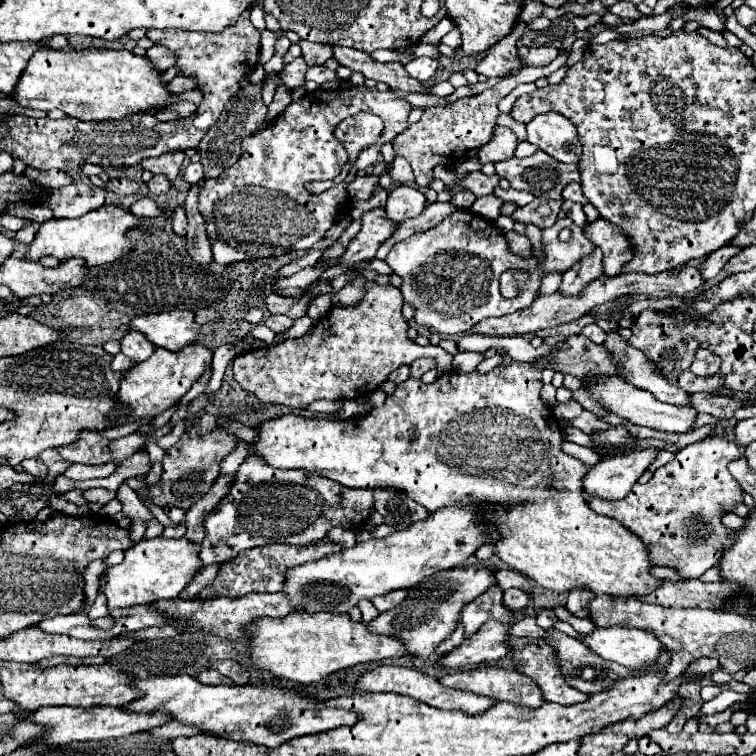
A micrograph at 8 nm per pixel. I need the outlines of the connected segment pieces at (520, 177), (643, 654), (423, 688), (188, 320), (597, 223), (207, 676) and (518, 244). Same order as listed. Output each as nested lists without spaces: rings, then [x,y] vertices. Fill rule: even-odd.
[[[537,151],[531,157],[513,157],[495,163],[497,175],[505,177],[513,189],[531,191],[539,199],[561,199],[567,183],[579,181],[579,171],[571,165],[559,163],[547,153]]]
[[[625,627],[595,629],[589,635],[581,635],[581,641],[595,655],[629,669],[653,665],[663,647],[653,633]]]
[[[381,665],[373,671],[365,671],[353,685],[359,691],[385,691],[385,693],[397,693],[397,695],[407,695],[413,697],[421,703],[427,703],[431,707],[437,709],[459,709],[465,711],[469,715],[481,713],[485,709],[489,709],[495,701],[489,697],[481,697],[475,693],[467,693],[467,691],[459,691],[459,689],[451,689],[451,687],[443,687],[435,677],[429,677],[425,673],[419,673],[415,669],[407,669],[407,667],[389,667],[389,665]]]
[[[173,309],[151,315],[139,315],[131,319],[131,329],[139,331],[155,347],[165,347],[169,351],[179,351],[185,345],[193,343],[201,327],[193,321],[193,311]]]
[[[601,217],[585,225],[585,235],[603,251],[605,275],[619,275],[623,265],[631,259],[627,237],[619,237],[619,231]]]
[[[211,669],[201,671],[201,673],[197,675],[197,679],[199,679],[201,683],[205,683],[205,685],[235,685],[231,679],[223,677],[223,675],[219,675],[217,671],[211,671]]]
[[[509,231],[507,241],[509,241],[509,247],[513,247],[513,251],[517,251],[517,255],[527,255],[531,251],[529,239],[517,231]]]

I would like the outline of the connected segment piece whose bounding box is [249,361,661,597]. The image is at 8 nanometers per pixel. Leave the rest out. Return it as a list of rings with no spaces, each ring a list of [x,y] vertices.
[[[513,361],[511,365],[499,369],[495,367],[493,371],[481,375],[477,371],[467,373],[467,375],[459,375],[459,373],[445,373],[441,375],[435,383],[425,385],[421,383],[421,379],[407,379],[405,383],[397,385],[395,393],[387,397],[387,401],[381,407],[375,407],[371,413],[363,415],[363,417],[353,417],[353,419],[335,419],[335,417],[301,417],[301,415],[283,415],[271,421],[261,423],[255,431],[257,437],[253,443],[249,443],[251,455],[261,457],[263,461],[267,461],[267,465],[275,467],[275,469],[303,469],[307,473],[317,473],[321,477],[333,479],[345,487],[355,487],[355,489],[395,489],[401,493],[407,493],[407,497],[411,497],[413,501],[417,501],[419,505],[423,505],[429,513],[441,509],[441,507],[477,507],[477,513],[483,521],[495,525],[495,529],[499,531],[499,539],[493,543],[495,545],[495,555],[509,565],[511,569],[531,577],[537,581],[537,585],[547,587],[551,591],[563,593],[569,591],[577,585],[583,585],[591,591],[595,591],[595,595],[613,595],[613,597],[629,597],[629,595],[645,595],[651,593],[661,581],[653,579],[649,575],[649,559],[647,559],[647,549],[645,545],[633,535],[629,533],[619,521],[597,515],[595,511],[589,509],[587,501],[585,501],[585,493],[583,493],[583,477],[589,471],[589,465],[585,465],[583,461],[563,453],[561,443],[563,443],[563,433],[561,429],[555,425],[555,419],[549,411],[549,407],[543,403],[539,389],[541,389],[543,381],[541,381],[541,371],[531,367],[531,365],[523,365],[519,361]]]

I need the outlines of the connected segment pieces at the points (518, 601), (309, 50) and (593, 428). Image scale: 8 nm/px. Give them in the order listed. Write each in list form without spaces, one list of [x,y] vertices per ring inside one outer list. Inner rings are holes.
[[[507,589],[503,593],[503,603],[509,609],[523,609],[523,607],[527,607],[529,599],[531,599],[531,593],[523,593],[521,589]]]
[[[301,39],[299,47],[307,65],[323,65],[327,59],[331,59],[331,45],[311,45],[309,41]]]
[[[583,411],[583,413],[581,413],[577,419],[573,419],[569,425],[579,427],[579,429],[585,431],[587,435],[593,435],[593,433],[597,433],[597,431],[605,431],[605,429],[609,429],[607,423],[603,423],[601,419],[597,419],[597,417],[591,415],[589,411]]]

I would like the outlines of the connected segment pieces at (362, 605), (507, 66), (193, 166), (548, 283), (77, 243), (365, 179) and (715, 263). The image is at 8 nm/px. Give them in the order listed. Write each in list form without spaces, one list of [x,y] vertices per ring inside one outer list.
[[[361,600],[358,604],[358,607],[361,611],[362,620],[365,623],[369,623],[372,619],[374,619],[377,615],[379,615],[378,610],[374,607],[371,601],[369,600]]]
[[[513,29],[503,41],[495,43],[491,49],[487,49],[483,57],[477,59],[475,65],[477,73],[483,73],[485,77],[501,77],[521,65],[517,55],[517,45],[515,45],[519,37],[515,37],[513,33],[521,33],[521,29]]]
[[[189,163],[185,173],[183,173],[183,179],[189,183],[189,185],[195,185],[203,179],[203,167],[201,163]]]
[[[549,273],[545,276],[539,289],[540,295],[550,295],[558,291],[561,284],[562,275],[559,273]]]
[[[103,205],[77,219],[49,219],[39,227],[35,239],[25,251],[25,259],[39,261],[41,257],[49,255],[63,263],[75,257],[83,257],[87,267],[103,265],[119,259],[133,247],[133,243],[125,237],[125,231],[131,227],[139,227],[139,219],[131,211],[125,211],[117,205]]]
[[[363,175],[363,177],[355,177],[351,183],[347,183],[347,193],[351,193],[351,199],[367,199],[373,191],[373,187],[377,185],[377,177],[373,175]]]
[[[723,245],[723,249],[717,249],[715,253],[709,253],[709,255],[705,257],[705,261],[699,265],[699,271],[703,273],[705,279],[713,279],[713,277],[719,273],[719,269],[721,269],[735,253],[739,253],[739,247]]]

